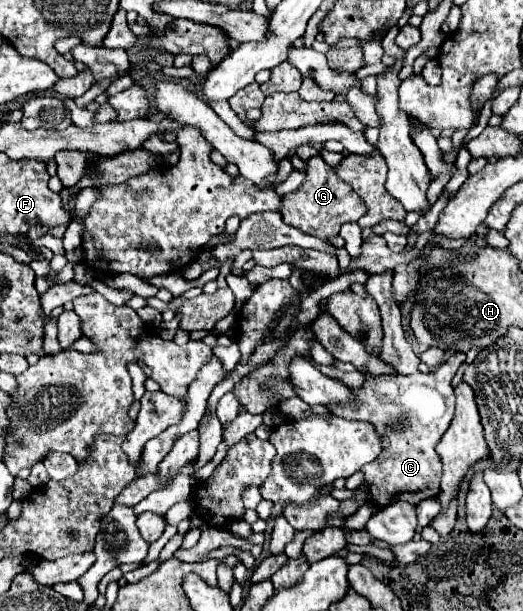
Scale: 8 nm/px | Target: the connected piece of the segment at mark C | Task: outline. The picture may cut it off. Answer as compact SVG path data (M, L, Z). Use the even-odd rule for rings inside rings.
M456 353L426 375L366 375L364 387L358 389L358 407L328 407L336 417L374 423L376 431L382 435L382 453L362 469L364 487L370 491L370 501L374 505L386 507L396 501L410 501L416 505L422 499L438 495L442 459L436 453L436 443L452 421L454 389L450 381L464 359L464 353Z

